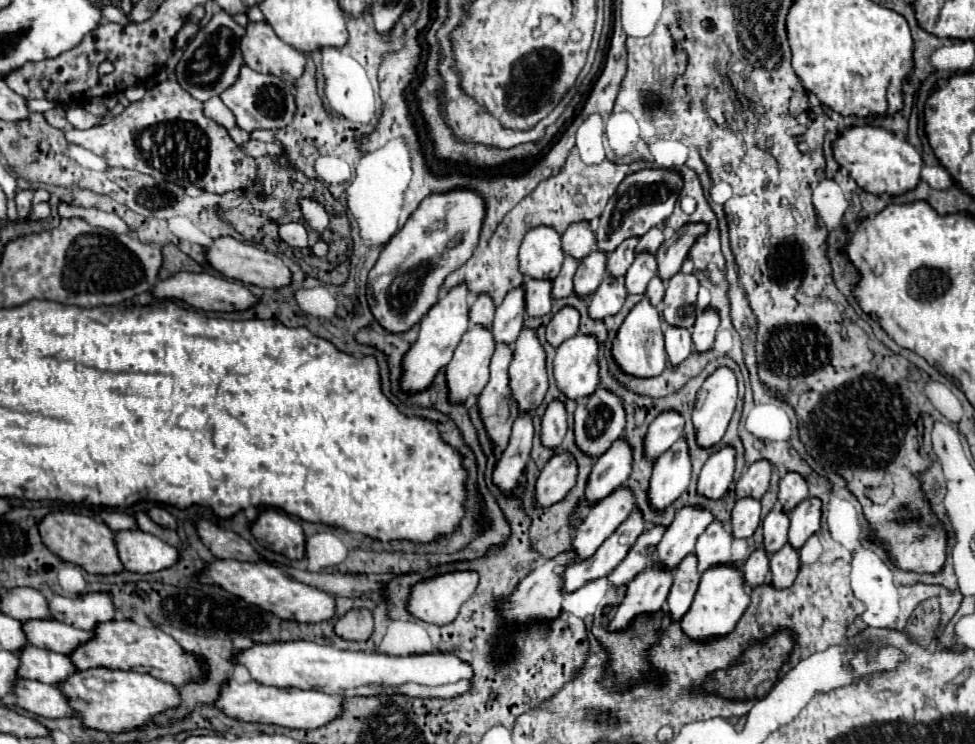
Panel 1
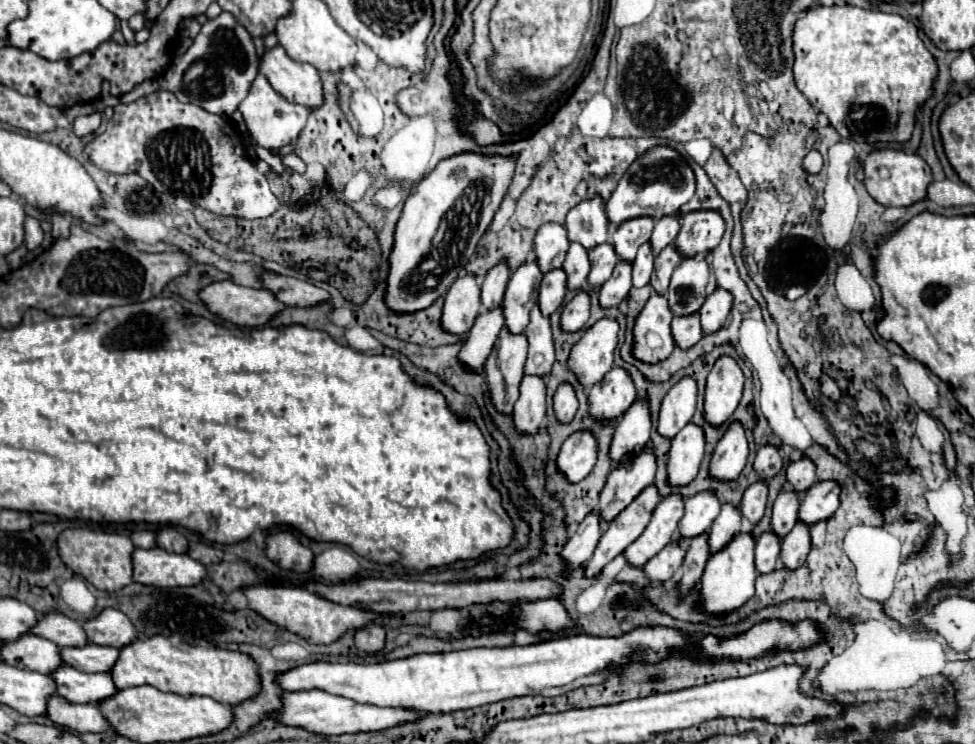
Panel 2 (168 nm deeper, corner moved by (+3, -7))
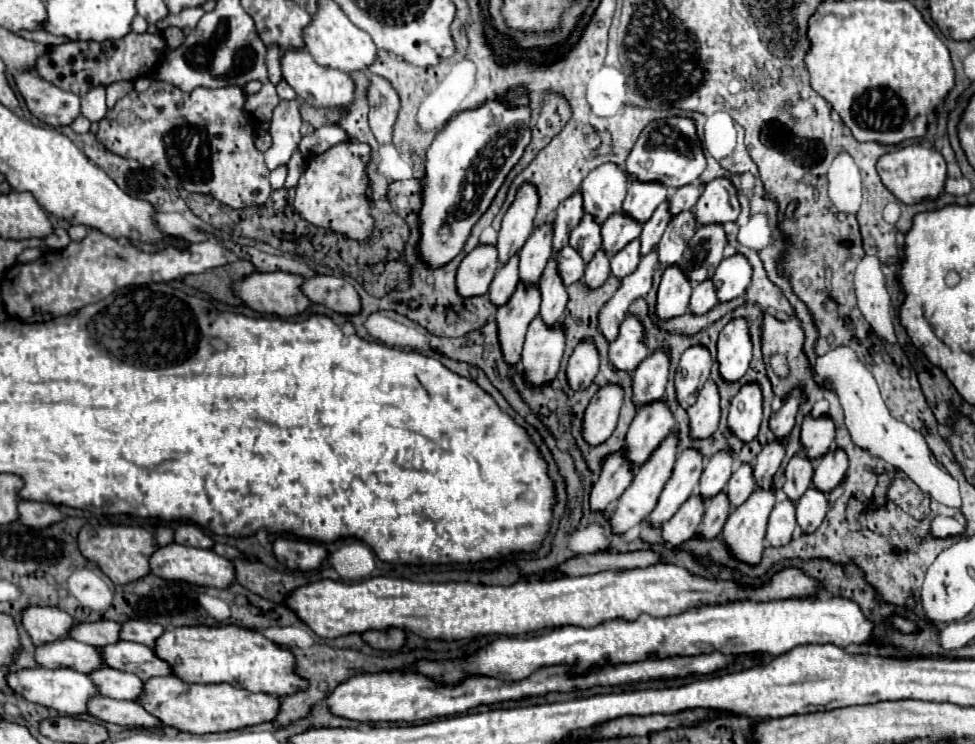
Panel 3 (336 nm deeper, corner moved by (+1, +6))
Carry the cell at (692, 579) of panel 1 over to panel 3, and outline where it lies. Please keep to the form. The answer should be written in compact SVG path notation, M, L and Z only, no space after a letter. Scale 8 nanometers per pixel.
M720 492L718 496L710 498L704 504L704 518L702 518L702 528L700 528L700 538L704 540L714 540L720 532L722 526L730 514L730 504L726 500L726 494Z

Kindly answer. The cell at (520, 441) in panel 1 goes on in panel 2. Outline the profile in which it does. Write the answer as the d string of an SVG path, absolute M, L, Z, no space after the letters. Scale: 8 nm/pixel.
M524 375L520 397L514 405L514 423L520 433L536 433L546 415L546 379Z

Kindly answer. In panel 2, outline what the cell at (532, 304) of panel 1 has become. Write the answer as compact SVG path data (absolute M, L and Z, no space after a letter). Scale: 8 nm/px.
M552 269L544 275L542 285L540 285L540 297L538 305L544 315L552 315L564 301L568 293L568 279L564 269Z

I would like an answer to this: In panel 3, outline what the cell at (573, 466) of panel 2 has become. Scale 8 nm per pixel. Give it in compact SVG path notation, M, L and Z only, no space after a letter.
M608 384L594 394L582 418L582 436L590 446L600 446L612 436L618 422L620 406L622 406L620 386Z

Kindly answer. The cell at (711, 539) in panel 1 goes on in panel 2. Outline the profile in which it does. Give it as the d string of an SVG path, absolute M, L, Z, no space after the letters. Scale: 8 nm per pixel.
M724 503L720 515L714 519L714 525L710 529L710 553L720 551L724 545L730 543L730 539L740 531L742 513L736 505Z

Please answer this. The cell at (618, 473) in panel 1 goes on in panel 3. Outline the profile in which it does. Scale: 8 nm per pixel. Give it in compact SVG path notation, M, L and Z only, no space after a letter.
M658 350L648 356L632 374L632 402L636 408L658 402L664 396L668 382L668 356L666 350Z

